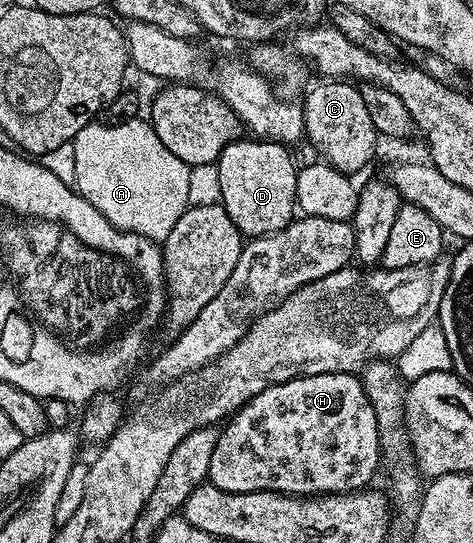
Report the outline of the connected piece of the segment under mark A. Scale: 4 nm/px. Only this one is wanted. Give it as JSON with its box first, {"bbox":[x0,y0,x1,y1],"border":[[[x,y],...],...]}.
{"bbox":[71,118,191,241],"border":[[[144,118],[122,123],[88,123],[73,138],[71,150],[72,182],[77,194],[91,201],[91,205],[120,231],[133,231],[148,239],[163,241],[190,206],[191,168],[159,141],[152,122]]]}

